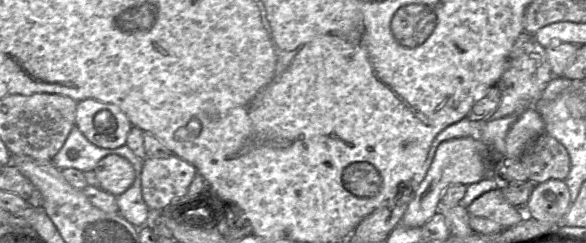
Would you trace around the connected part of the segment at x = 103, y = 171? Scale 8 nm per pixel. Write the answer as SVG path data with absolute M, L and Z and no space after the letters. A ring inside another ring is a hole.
M117 154L103 157L93 171L98 178L100 188L115 196L125 192L135 180L133 165Z

